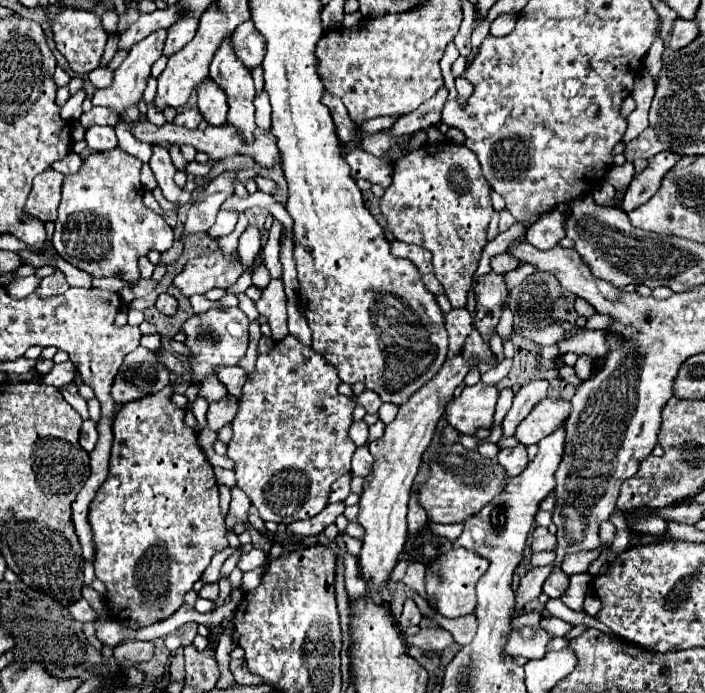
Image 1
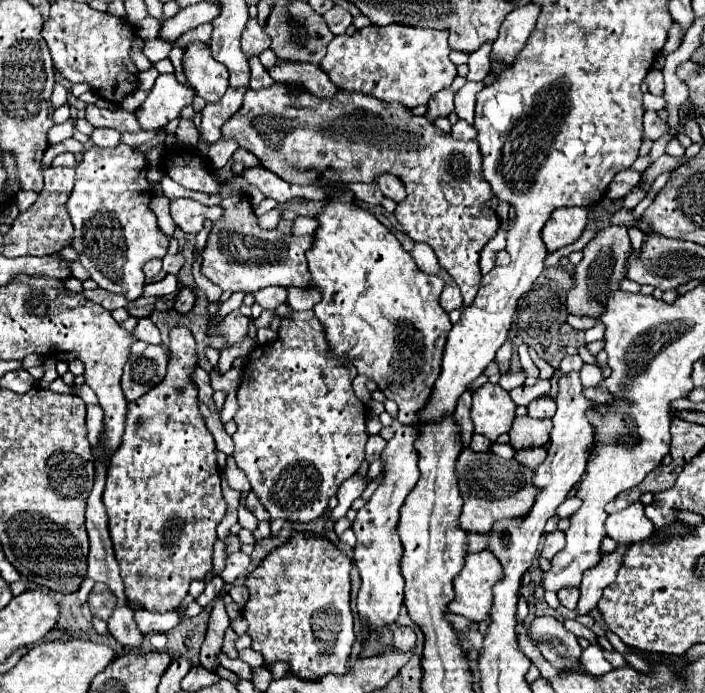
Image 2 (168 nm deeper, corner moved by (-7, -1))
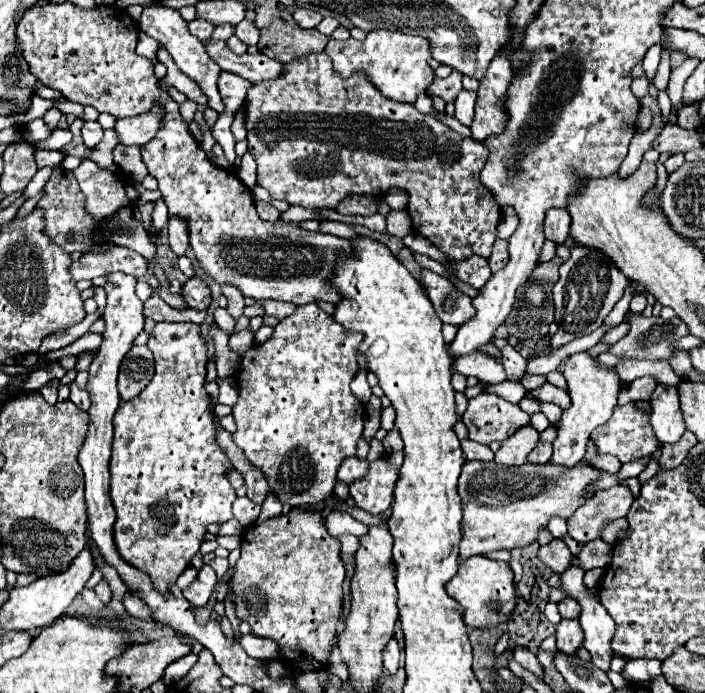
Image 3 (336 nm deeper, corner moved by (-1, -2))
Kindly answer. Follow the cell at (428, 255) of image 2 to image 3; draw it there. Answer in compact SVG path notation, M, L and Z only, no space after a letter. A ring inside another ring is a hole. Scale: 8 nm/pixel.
M423 270L423 286L427 290L427 296L437 316L445 324L461 326L465 324L465 320L473 318L475 308L471 304L471 298L461 290L457 290L453 282L449 282L447 278L441 278L429 270Z

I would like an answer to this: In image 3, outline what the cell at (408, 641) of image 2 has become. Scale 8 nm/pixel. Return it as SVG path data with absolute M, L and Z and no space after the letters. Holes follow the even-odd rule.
M393 638L385 652L383 652L383 666L387 670L387 674L397 674L397 668L399 668L399 658L401 658L401 652L399 652L399 646L397 646L397 640Z

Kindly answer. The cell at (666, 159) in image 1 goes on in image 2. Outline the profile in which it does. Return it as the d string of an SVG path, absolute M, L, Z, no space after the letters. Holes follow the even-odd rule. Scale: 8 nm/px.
M609 225L601 229L583 249L583 261L575 265L573 289L567 293L567 311L575 315L599 317L603 311L603 299L617 289L617 281L625 277L625 259L631 251L631 241L625 225Z

